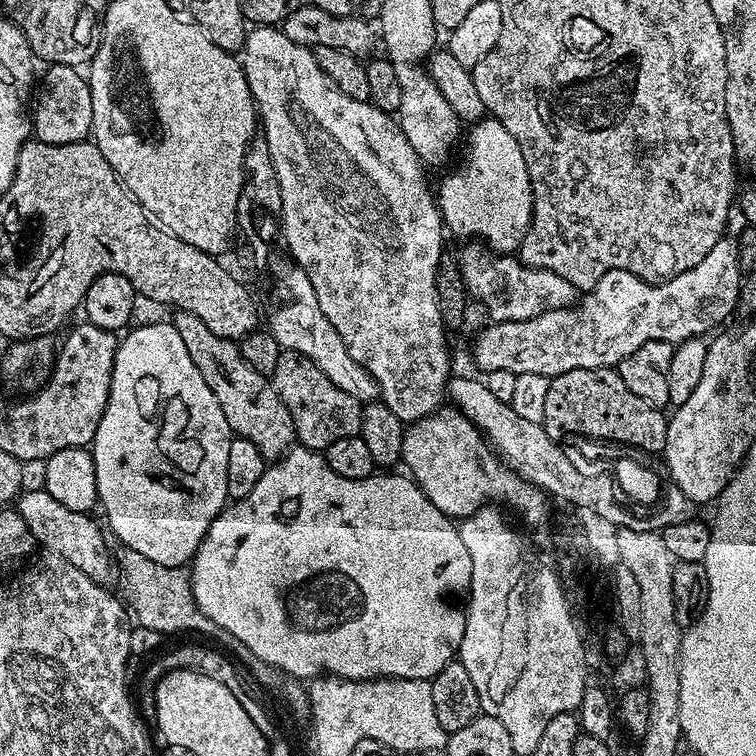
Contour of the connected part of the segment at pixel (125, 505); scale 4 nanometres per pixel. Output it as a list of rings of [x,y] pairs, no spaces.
[[[164,322],[164,324],[144,324],[141,328],[134,328],[127,333],[129,336],[125,340],[123,337],[116,345],[114,370],[110,382],[110,398],[90,445],[94,470],[97,472],[98,504],[101,509],[104,507],[104,516],[108,519],[109,524],[107,527],[110,532],[110,527],[112,527],[113,534],[121,540],[119,543],[123,547],[142,554],[142,558],[150,558],[150,562],[155,564],[182,568],[196,555],[210,526],[229,503],[226,490],[226,461],[230,459],[230,442],[234,438],[234,433],[230,422],[226,422],[226,414],[222,414],[222,406],[218,406],[218,398],[214,398],[214,393],[210,391],[210,386],[206,386],[202,374],[198,374],[198,366],[194,366],[190,354],[186,354],[186,346],[182,343],[182,338],[178,335],[175,326],[170,322]]]

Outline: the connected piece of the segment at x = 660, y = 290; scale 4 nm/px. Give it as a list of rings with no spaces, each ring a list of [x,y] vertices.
[[[725,235],[714,246],[714,250],[710,250],[710,254],[698,262],[698,266],[663,282],[639,280],[634,274],[614,270],[605,274],[592,289],[579,297],[577,303],[569,307],[543,312],[529,320],[489,323],[489,328],[476,340],[476,364],[480,367],[479,371],[510,370],[517,376],[542,374],[551,378],[566,374],[566,370],[618,366],[626,354],[634,354],[634,350],[638,350],[638,346],[646,346],[646,342],[661,340],[675,346],[684,340],[703,337],[708,334],[704,332],[718,327],[732,311],[735,313],[740,303],[742,269],[738,262],[736,241],[735,235]]]

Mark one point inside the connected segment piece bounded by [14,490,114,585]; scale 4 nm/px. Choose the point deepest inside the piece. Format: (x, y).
(73, 535)

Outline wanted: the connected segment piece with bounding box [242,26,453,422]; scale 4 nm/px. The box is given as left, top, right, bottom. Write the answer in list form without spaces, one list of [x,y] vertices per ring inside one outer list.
[[[256,26],[249,31],[244,39],[242,49],[242,63],[246,82],[252,91],[252,97],[256,103],[259,123],[262,125],[262,138],[268,143],[270,158],[274,162],[274,174],[278,178],[278,186],[282,186],[282,240],[288,243],[292,251],[295,263],[310,278],[310,286],[314,286],[314,294],[318,297],[318,306],[322,306],[322,314],[338,330],[342,342],[346,342],[346,350],[350,350],[350,358],[358,362],[374,378],[374,382],[380,387],[379,399],[398,418],[405,422],[421,420],[431,416],[441,407],[440,399],[445,399],[446,389],[453,371],[452,364],[448,361],[448,336],[444,324],[443,314],[440,313],[438,290],[436,289],[437,275],[442,268],[440,263],[440,251],[444,248],[444,232],[446,225],[440,214],[440,205],[434,199],[434,194],[428,190],[428,184],[424,181],[425,165],[410,146],[406,134],[401,132],[399,123],[389,113],[381,108],[375,108],[366,100],[346,98],[326,74],[322,74],[322,68],[316,61],[316,53],[311,48],[298,46],[298,42],[290,42],[286,34],[276,26]]]

